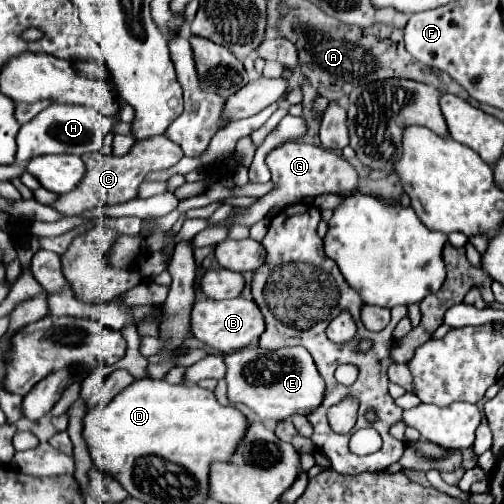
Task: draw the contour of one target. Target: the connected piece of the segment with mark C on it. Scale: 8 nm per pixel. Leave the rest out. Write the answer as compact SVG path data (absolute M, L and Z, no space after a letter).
M147 137L147 141L137 141L129 153L117 157L117 155L103 155L103 153L85 153L81 159L87 165L87 175L79 183L77 189L71 193L59 195L51 207L61 213L63 217L81 215L83 211L101 207L101 205L119 205L127 203L131 199L137 199L139 185L151 171L163 171L177 164L184 156L179 145L169 141L167 137Z

